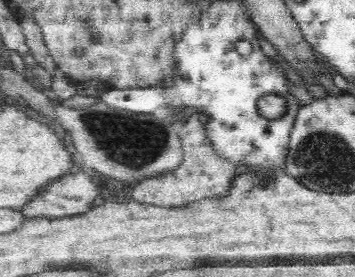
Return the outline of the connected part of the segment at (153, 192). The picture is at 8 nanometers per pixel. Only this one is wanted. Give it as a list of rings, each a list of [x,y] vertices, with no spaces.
[[[193,114],[189,121],[183,126],[178,126],[176,131],[182,148],[182,163],[179,168],[175,172],[163,176],[163,178],[153,178],[138,182],[130,197],[123,193],[123,196],[118,197],[118,200],[135,200],[157,206],[169,206],[189,204],[189,202],[195,202],[195,200],[201,200],[201,198],[209,198],[209,196],[213,198],[213,196],[225,194],[227,188],[231,186],[230,182],[235,178],[234,171],[236,166],[232,166],[232,164],[214,156],[212,148],[206,142],[203,126],[199,118]]]

